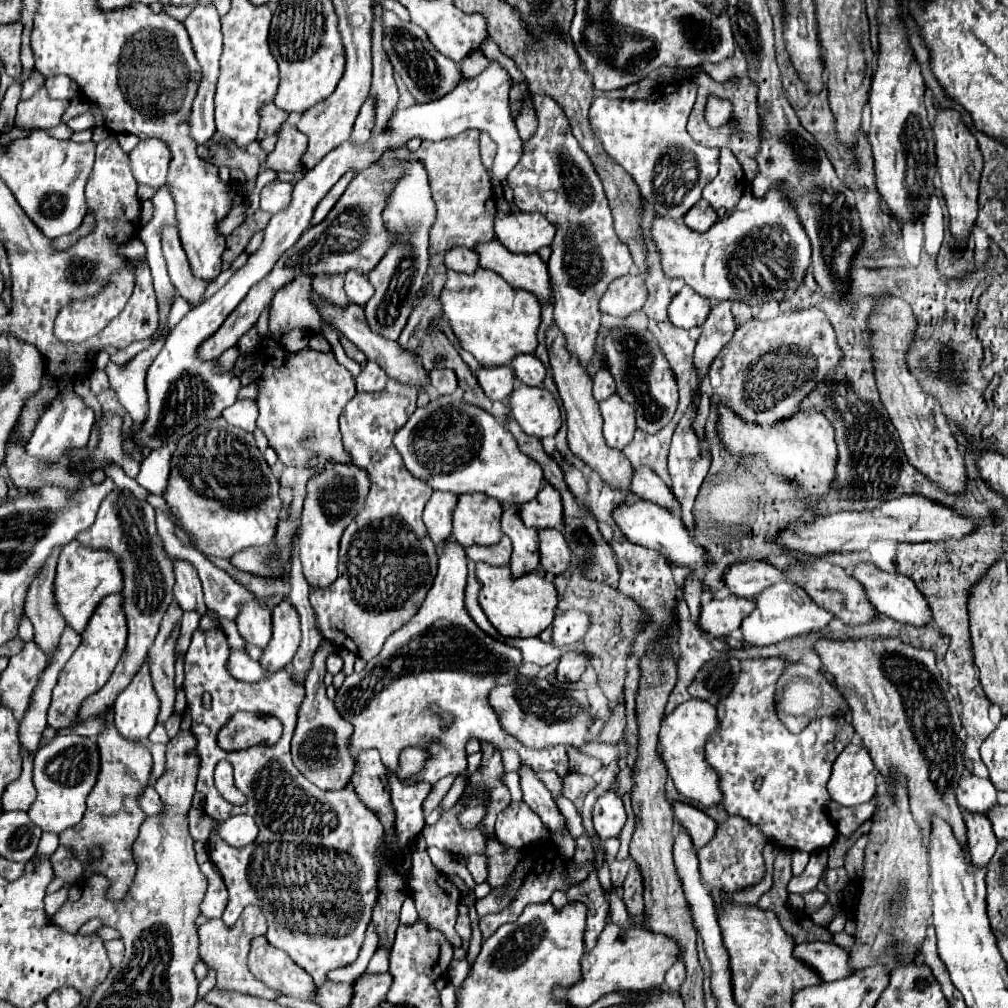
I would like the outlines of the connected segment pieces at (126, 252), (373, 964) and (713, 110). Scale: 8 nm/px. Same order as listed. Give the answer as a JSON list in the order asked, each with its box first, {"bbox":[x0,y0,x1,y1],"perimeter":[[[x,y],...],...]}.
[{"bbox":[119,239,146,258],"perimeter":[[[140,239],[129,240],[127,244],[124,244],[119,248],[119,254],[121,256],[129,256],[129,258],[139,258],[146,253],[146,247]]]},{"bbox":[365,950,389,974],"perimeter":[[[377,950],[365,970],[365,974],[377,974],[377,972],[387,972],[389,970],[389,954],[385,950]]]},{"bbox":[705,96,733,128],"perimeter":[[[709,96],[707,106],[705,106],[705,120],[711,128],[721,128],[729,122],[729,118],[733,116],[733,104],[729,100],[717,98],[717,96]]]}]

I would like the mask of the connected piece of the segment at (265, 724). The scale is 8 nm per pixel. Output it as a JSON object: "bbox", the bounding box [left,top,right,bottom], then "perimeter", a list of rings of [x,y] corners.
{"bbox":[219,712,281,750],"perimeter":[[[241,712],[229,720],[225,730],[221,730],[219,744],[225,750],[241,750],[255,744],[273,744],[277,738],[281,738],[281,726],[273,718]]]}

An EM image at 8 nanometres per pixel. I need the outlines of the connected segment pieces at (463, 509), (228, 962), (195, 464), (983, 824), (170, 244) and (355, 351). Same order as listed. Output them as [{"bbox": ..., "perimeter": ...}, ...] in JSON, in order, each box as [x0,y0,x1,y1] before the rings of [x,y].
[{"bbox":[453,494,503,546],"perimeter":[[[461,494],[453,512],[453,536],[459,544],[493,546],[503,538],[499,524],[503,506],[487,494]]]},{"bbox":[199,906,277,998],"perimeter":[[[249,906],[243,910],[241,918],[237,920],[237,924],[233,928],[229,928],[223,920],[209,920],[207,924],[199,926],[199,950],[201,950],[201,960],[207,964],[207,968],[215,970],[217,974],[217,988],[219,990],[229,990],[229,992],[241,992],[251,994],[251,996],[259,996],[259,998],[277,998],[277,990],[269,990],[263,982],[259,982],[257,978],[253,978],[253,974],[249,974],[247,968],[247,952],[249,952],[249,942],[255,936],[261,936],[267,932],[267,922],[265,916],[261,914],[261,910],[257,906]]]},{"bbox":[165,416,283,558],"perimeter":[[[223,416],[217,422],[205,422],[201,430],[193,430],[189,438],[177,442],[165,500],[195,538],[197,550],[217,558],[231,558],[243,548],[273,544],[283,508],[279,480],[257,448],[253,434],[231,426]]]},{"bbox":[963,814,997,868],"perimeter":[[[963,814],[967,824],[969,838],[969,854],[971,862],[977,868],[985,868],[997,850],[997,838],[993,834],[989,818],[981,818],[979,814]]]},{"bbox":[163,228,211,306],"perimeter":[[[169,228],[163,234],[163,256],[167,262],[169,278],[173,286],[177,288],[179,296],[189,300],[193,306],[197,306],[211,284],[211,280],[197,278],[189,266],[189,258],[181,246],[181,240],[177,228]]]},{"bbox":[341,338,367,364],"perimeter":[[[341,338],[341,344],[343,344],[343,348],[345,348],[345,354],[349,356],[349,358],[353,358],[355,362],[359,362],[359,364],[363,364],[367,358],[365,358],[365,354],[357,348],[357,346],[353,346],[353,342],[349,342],[347,338]]]}]

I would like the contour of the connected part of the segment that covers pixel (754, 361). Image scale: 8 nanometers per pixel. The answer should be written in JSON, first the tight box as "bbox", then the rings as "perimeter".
{"bbox":[709,308,843,424],"perimeter":[[[809,308],[739,326],[715,358],[709,380],[717,396],[731,398],[731,410],[735,414],[749,422],[773,424],[779,418],[791,416],[841,360],[843,352],[837,346],[831,322],[819,308]]]}

